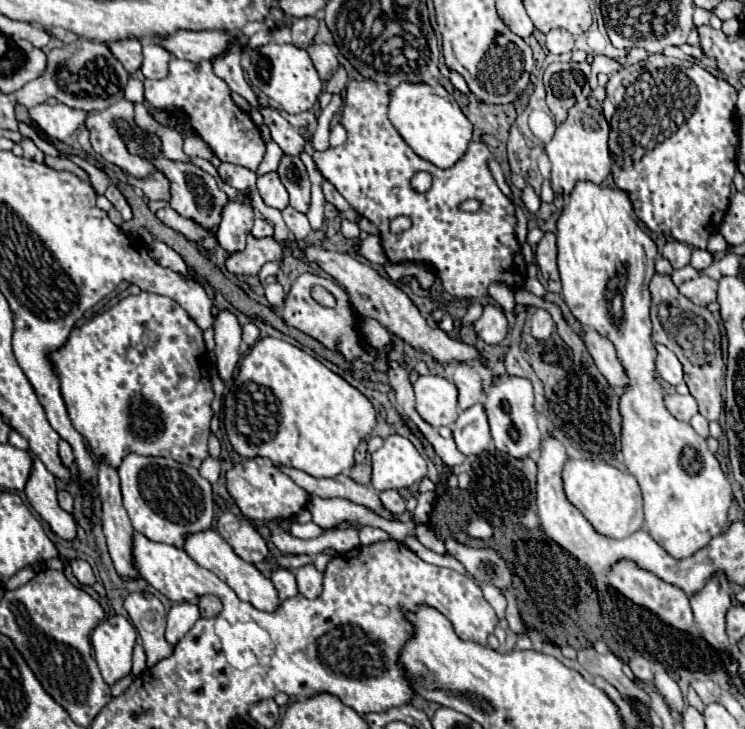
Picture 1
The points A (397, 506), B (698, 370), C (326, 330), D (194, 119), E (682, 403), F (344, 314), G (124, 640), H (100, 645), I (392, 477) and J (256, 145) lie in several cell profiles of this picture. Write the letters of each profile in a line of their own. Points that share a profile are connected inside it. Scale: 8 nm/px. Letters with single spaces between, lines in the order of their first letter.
A
B
C F
D J
E
G H
I

